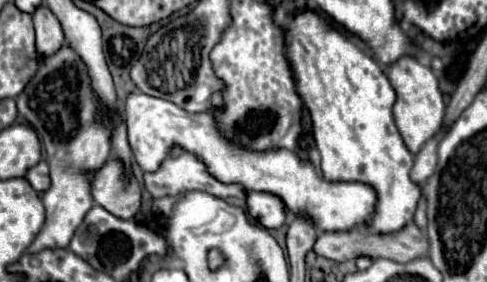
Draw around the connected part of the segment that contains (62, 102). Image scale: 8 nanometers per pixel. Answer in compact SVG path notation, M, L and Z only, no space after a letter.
M67 46L43 60L33 80L17 96L19 114L35 128L51 168L51 188L43 194L47 218L27 252L47 248L67 248L75 230L91 210L91 174L95 174L111 154L111 120L97 120L97 100L91 90L83 60Z

